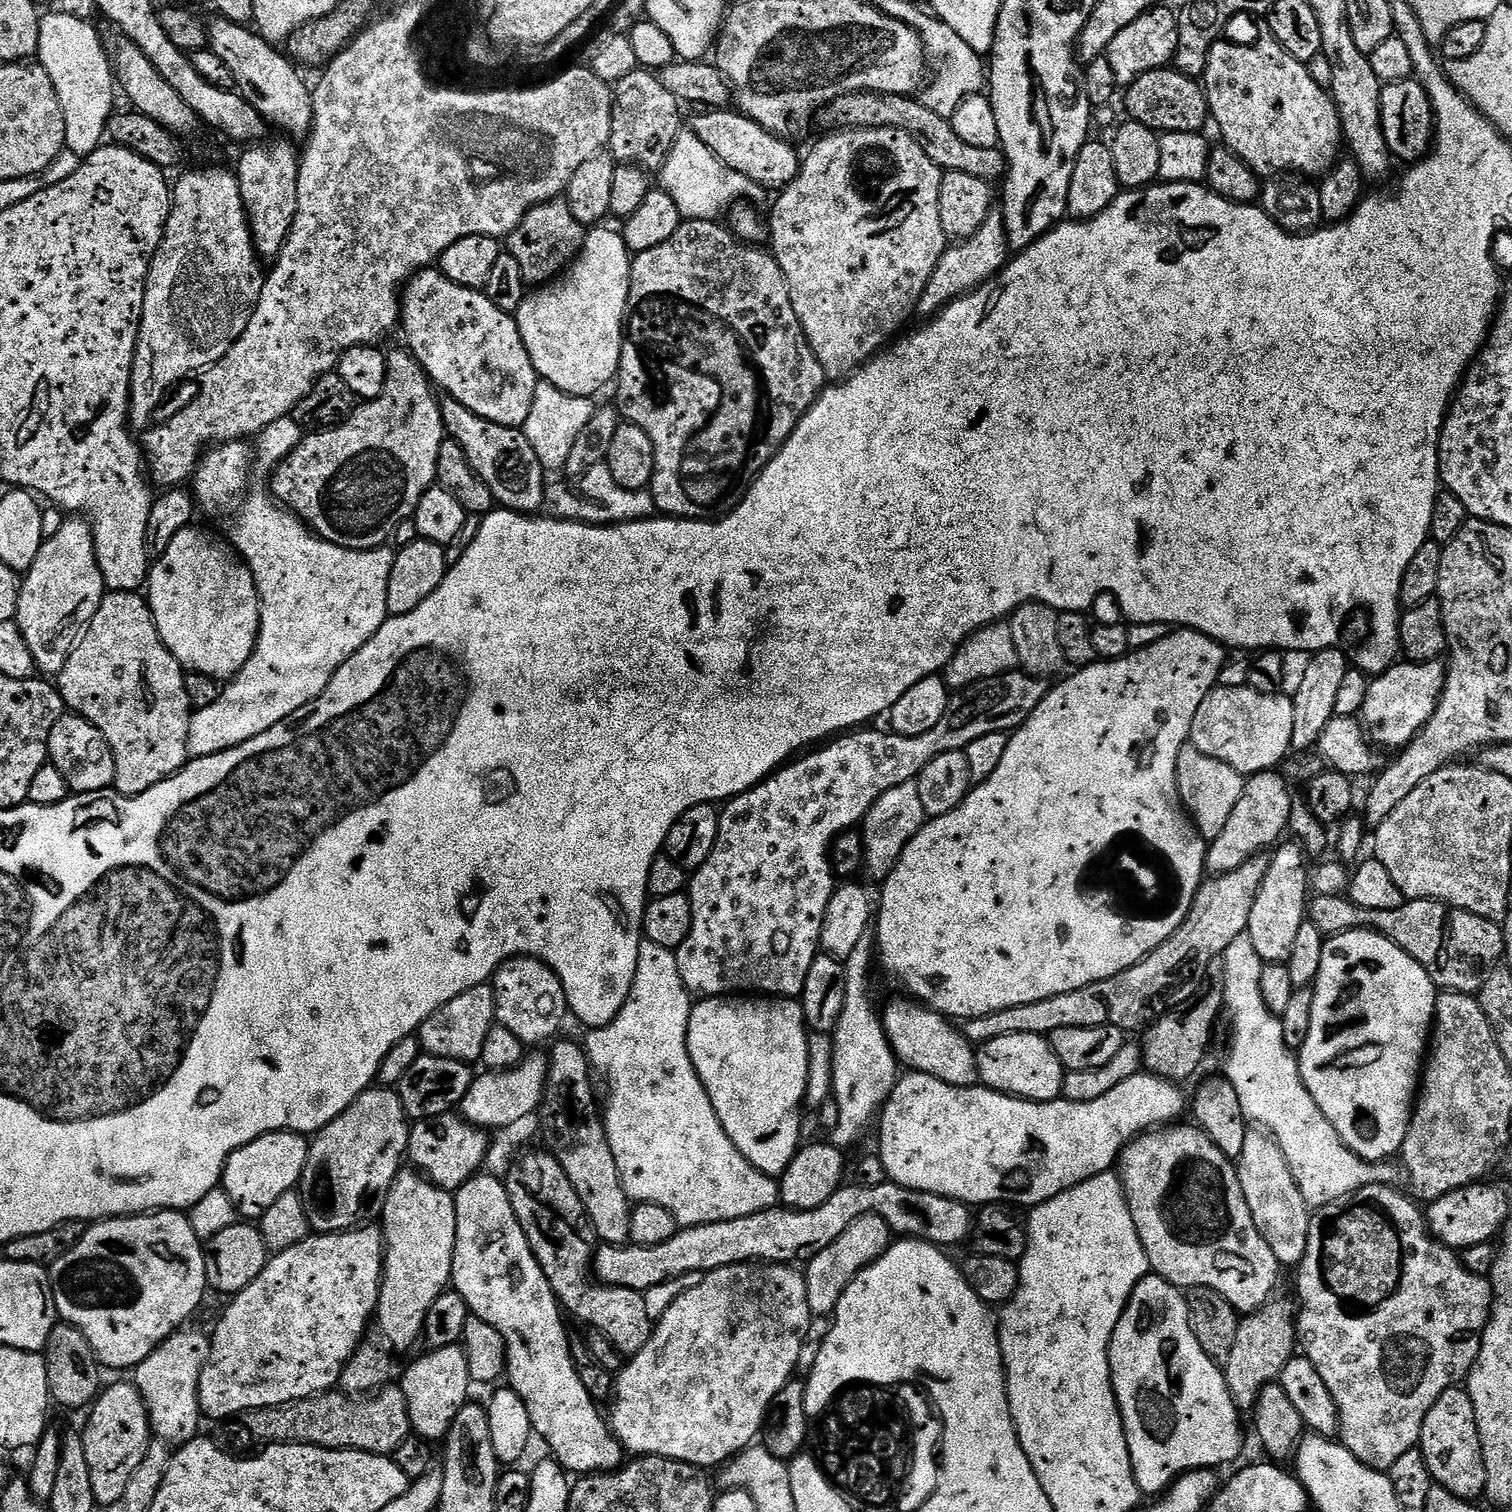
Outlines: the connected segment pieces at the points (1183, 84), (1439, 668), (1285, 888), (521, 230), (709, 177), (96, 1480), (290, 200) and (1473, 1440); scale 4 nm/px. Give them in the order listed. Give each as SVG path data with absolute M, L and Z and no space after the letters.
M1175 67L1159 68L1150 70L1142 74L1133 83L1123 89L1124 108L1129 112L1131 119L1135 123L1152 129L1157 134L1168 132L1197 132L1199 133L1204 127L1204 123L1209 123L1210 113L1208 110L1208 97L1205 89L1193 77L1177 72Z
M1431 660L1425 664L1396 662L1379 673L1369 683L1366 702L1359 714L1369 741L1381 749L1393 750L1399 750L1410 743L1424 729L1426 722L1430 722L1438 706L1444 689L1445 671L1445 665L1440 660Z
M1295 842L1283 844L1271 853L1266 878L1262 890L1258 890L1258 898L1254 898L1254 910L1250 910L1248 923L1250 942L1254 942L1254 950L1258 950L1265 964L1288 963L1298 930L1306 923L1310 903L1310 864L1307 864L1306 853Z
M567 199L547 200L528 211L519 226L507 236L506 252L518 262L525 285L539 286L556 279L575 260L584 245L585 231L586 226L570 214Z
M681 130L674 146L668 151L664 165L658 170L659 187L674 198L684 220L719 221L737 202L756 202L762 190L750 178L730 170L702 141L690 130Z
M135 1383L112 1384L96 1397L87 1413L88 1421L82 1427L86 1466L90 1466L90 1487L94 1489L97 1505L107 1506L118 1502L126 1491L130 1474L138 1462L146 1458L146 1450L152 1443L152 1424L148 1421L148 1407Z
M272 140L256 142L240 156L234 165L236 181L242 194L248 228L252 231L252 244L265 261L272 262L282 250L294 214L298 210L298 170L300 156L287 144L289 141Z
M1457 1386L1446 1390L1430 1406L1430 1414L1422 1422L1422 1434L1418 1445L1426 1458L1426 1466L1430 1466L1433 1481L1439 1487L1450 1490L1463 1500L1479 1501L1488 1487L1486 1462L1482 1454L1482 1442L1476 1425L1476 1411L1470 1394L1463 1387Z

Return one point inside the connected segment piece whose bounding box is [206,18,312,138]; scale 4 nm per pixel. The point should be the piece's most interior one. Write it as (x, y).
(267, 78)

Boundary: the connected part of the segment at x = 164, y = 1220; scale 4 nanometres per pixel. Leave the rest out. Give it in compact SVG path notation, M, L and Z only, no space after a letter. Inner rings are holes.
M157 1210L93 1223L85 1227L84 1237L74 1250L50 1265L50 1275L57 1317L86 1334L86 1342L105 1369L137 1368L162 1341L191 1321L188 1319L199 1310L204 1292L209 1291L204 1244L180 1210Z

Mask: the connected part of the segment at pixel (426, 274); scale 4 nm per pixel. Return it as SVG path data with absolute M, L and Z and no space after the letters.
M430 267L417 272L404 285L400 297L400 324L402 332L404 328L405 338L408 339L407 351L416 357L429 380L441 393L452 396L462 402L466 410L490 422L523 429L534 406L534 390L538 377L534 362L522 342L522 334L513 313L498 310L498 306L494 306L494 302L490 302L490 298L485 296L483 291L458 286L435 267Z

